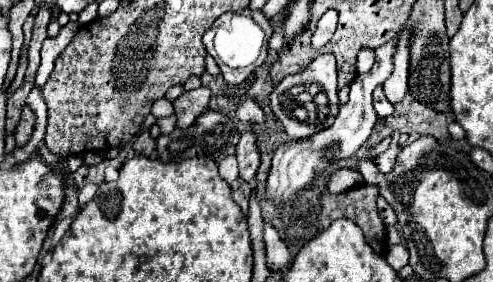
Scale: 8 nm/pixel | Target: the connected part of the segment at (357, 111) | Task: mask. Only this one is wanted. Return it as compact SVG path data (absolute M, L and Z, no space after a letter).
M392 38L384 46L374 50L376 64L372 66L370 72L358 74L358 78L350 84L350 100L340 108L340 112L330 128L326 128L326 130L322 130L306 140L286 142L274 152L272 168L268 174L268 190L266 190L266 196L270 200L274 200L276 204L290 204L294 200L294 196L300 190L304 190L306 184L310 184L314 180L314 176L324 172L332 162L338 162L342 158L350 158L370 138L372 128L374 128L374 118L378 118L374 108L372 108L372 92L394 70L396 44L398 44L398 38Z

